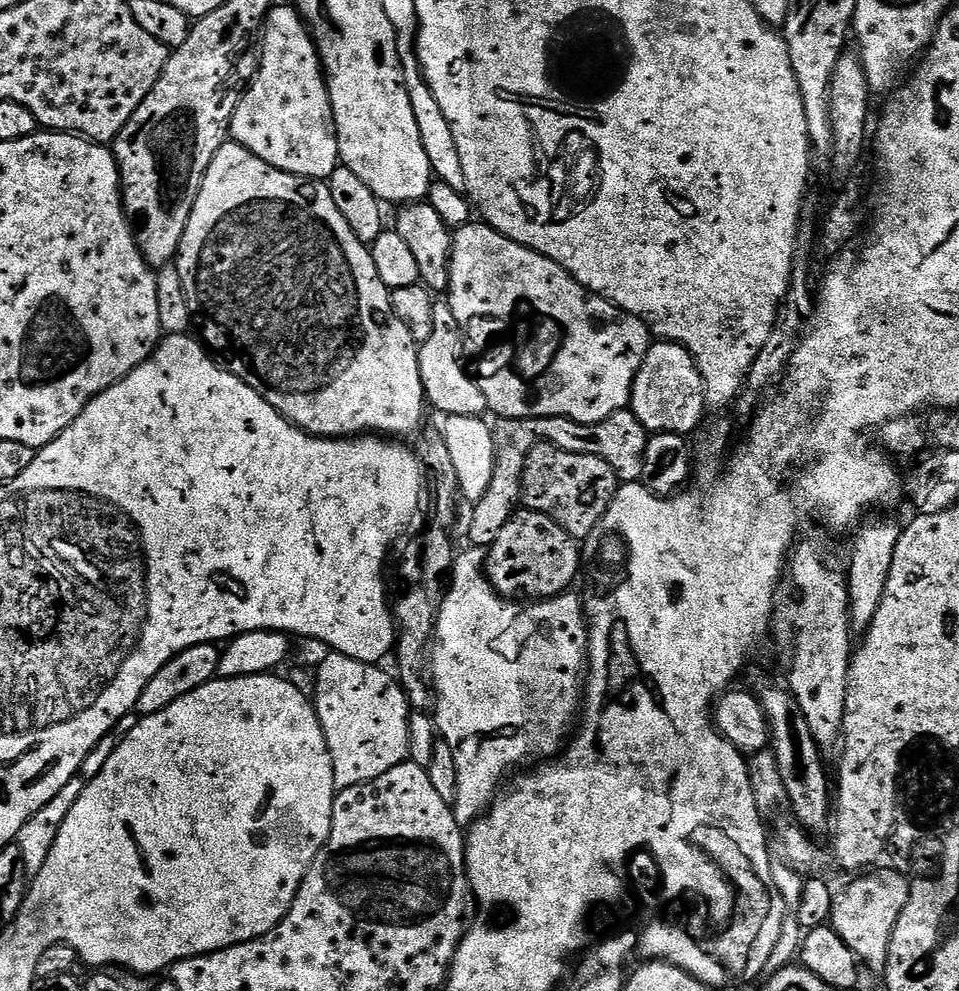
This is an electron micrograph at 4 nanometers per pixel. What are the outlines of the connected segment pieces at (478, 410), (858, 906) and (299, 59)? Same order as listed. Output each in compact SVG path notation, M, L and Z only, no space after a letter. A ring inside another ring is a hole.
M440 298L434 303L434 330L430 338L419 345L418 370L422 374L422 386L427 403L432 404L445 417L452 415L470 415L483 417L488 412L486 394L477 386L475 379L464 369L460 359L465 359L464 331L458 326L458 318L454 318L454 310L450 310L447 299Z
M891 866L885 872L869 871L857 875L845 886L844 892L837 891L832 898L832 918L830 927L839 934L842 942L854 950L863 967L876 974L883 973L888 965L890 938L894 934L894 926L898 926L898 918L902 918L902 910L906 910L906 902L910 898L912 884L905 873L898 872Z
M277 3L268 12L262 29L262 47L258 52L258 67L240 98L240 104L232 115L230 136L235 143L250 150L270 166L295 176L308 176L311 180L327 181L340 164L340 151L336 137L336 123L332 117L332 103L328 93L328 81L316 53L316 42L295 7Z

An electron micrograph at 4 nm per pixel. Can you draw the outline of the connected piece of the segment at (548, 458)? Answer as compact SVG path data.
M547 442L536 444L530 450L519 478L523 507L529 512L546 514L578 542L587 541L588 537L592 535L593 530L598 526L598 522L606 514L610 502L616 497L618 487L614 470L606 462L602 462L602 458L590 454L567 452L561 448L555 448L553 444Z

